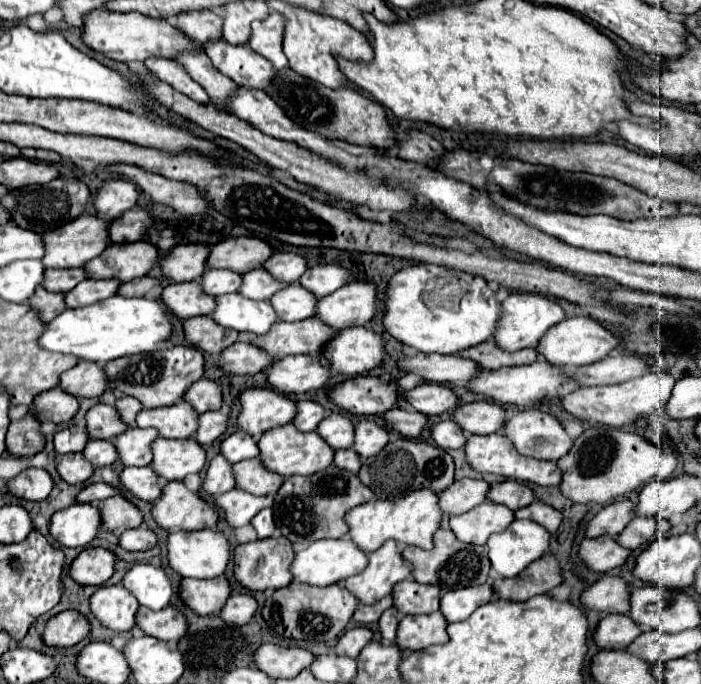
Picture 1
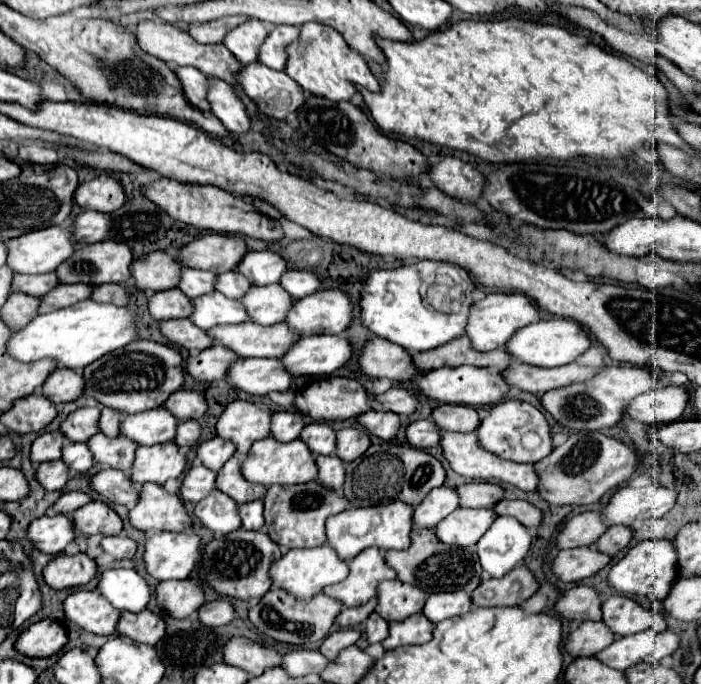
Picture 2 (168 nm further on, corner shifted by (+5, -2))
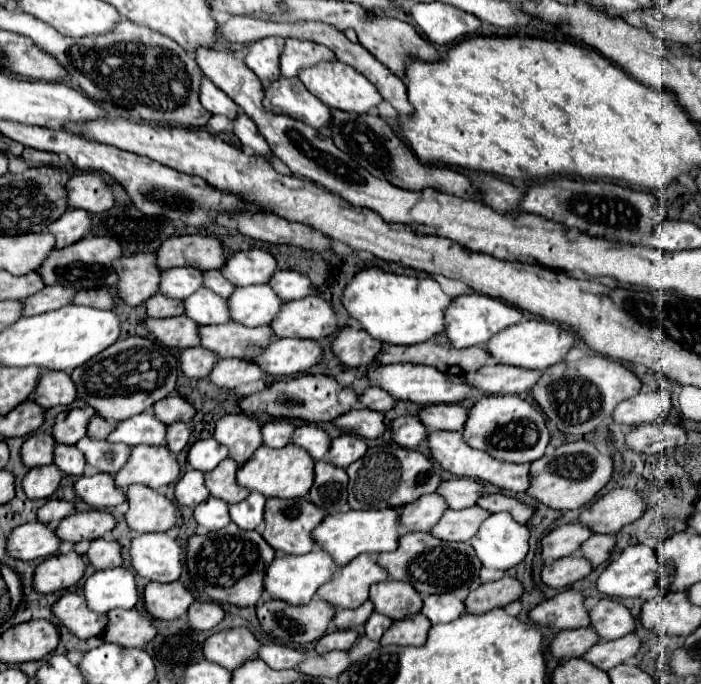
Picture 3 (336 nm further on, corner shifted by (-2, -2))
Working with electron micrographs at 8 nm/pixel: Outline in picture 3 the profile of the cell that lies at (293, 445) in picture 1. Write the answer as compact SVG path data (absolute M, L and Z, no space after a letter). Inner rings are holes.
M288 443L286 447L280 449L262 445L258 447L258 451L254 451L252 459L248 459L248 463L244 463L238 469L238 485L250 491L258 491L266 497L280 497L280 499L302 497L310 491L312 483L314 483L314 459L294 443Z

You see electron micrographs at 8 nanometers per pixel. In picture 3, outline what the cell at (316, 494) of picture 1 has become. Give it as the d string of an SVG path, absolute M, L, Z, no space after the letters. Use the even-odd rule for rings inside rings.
M308 495L300 497L300 499L268 499L266 501L266 511L264 511L264 539L282 553L290 553L290 555L304 555L310 553L312 547L316 545L312 539L312 531L320 525L320 521L326 517L328 513L322 507L312 505L312 501L308 499Z

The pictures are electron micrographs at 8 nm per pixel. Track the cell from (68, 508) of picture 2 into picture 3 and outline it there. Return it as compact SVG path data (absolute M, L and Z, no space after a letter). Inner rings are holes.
M50 499L44 507L38 509L38 521L42 523L60 523L64 517L74 513L74 503L64 501L64 499Z

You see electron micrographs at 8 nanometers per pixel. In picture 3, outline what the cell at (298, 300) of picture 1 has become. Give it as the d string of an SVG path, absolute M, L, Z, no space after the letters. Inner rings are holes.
M268 285L238 287L228 303L232 311L232 321L238 321L246 327L270 325L284 305L284 301Z

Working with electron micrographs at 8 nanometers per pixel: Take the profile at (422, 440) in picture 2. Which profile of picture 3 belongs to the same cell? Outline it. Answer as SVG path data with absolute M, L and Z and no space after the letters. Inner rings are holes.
M398 417L392 423L394 441L402 447L408 447L408 449L414 449L414 447L426 443L428 433L430 431L420 423L418 417Z

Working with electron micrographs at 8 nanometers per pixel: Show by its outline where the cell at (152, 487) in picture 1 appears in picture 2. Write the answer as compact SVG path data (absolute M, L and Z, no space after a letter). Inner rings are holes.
M103 469L89 479L93 491L97 491L109 503L119 503L133 507L137 503L139 485L129 483L129 475L117 469Z

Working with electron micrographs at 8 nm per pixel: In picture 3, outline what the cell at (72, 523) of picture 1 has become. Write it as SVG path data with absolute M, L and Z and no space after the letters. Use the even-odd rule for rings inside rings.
M26 523L24 527L16 527L8 537L8 553L16 559L40 559L52 557L58 553L62 541L56 535L56 529L48 523Z

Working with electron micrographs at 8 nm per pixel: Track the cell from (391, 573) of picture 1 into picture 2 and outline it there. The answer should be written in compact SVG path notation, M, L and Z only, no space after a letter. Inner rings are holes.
M371 547L349 561L349 577L345 581L325 587L323 593L341 601L345 607L359 607L375 597L375 587L383 579L395 579L395 571L385 563L383 553Z

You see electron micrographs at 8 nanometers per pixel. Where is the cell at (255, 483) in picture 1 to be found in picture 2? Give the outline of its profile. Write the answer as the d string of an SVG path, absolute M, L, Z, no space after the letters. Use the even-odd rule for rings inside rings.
M231 457L217 471L215 489L219 489L221 493L229 495L237 503L247 503L247 501L253 501L253 499L261 499L261 495L265 493L265 487L253 485L247 479L243 479L243 475L241 475L241 463L239 463L237 457Z

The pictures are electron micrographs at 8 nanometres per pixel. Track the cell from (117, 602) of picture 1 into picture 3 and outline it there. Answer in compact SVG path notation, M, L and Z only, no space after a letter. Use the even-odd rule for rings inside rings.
M66 593L54 603L56 617L80 639L104 635L108 629L108 615L96 615L84 607L84 595Z

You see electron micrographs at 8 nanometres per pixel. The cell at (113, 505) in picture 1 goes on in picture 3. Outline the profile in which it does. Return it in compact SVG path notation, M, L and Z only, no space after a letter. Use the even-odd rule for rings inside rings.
M90 509L82 513L72 513L60 521L56 533L62 541L78 543L82 539L106 537L116 527L116 519L108 511Z

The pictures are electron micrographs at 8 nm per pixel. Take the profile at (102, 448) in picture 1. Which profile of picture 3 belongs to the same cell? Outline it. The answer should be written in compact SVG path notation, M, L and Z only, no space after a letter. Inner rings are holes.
M56 445L54 465L58 465L66 475L84 475L86 459L74 445Z

